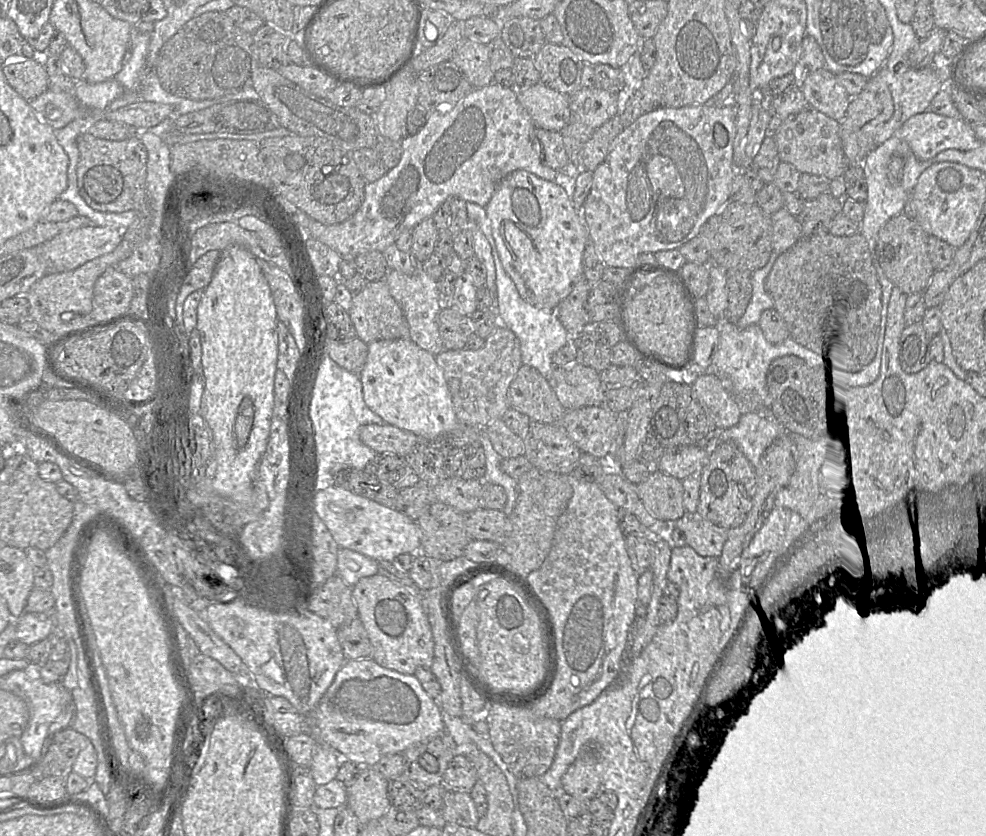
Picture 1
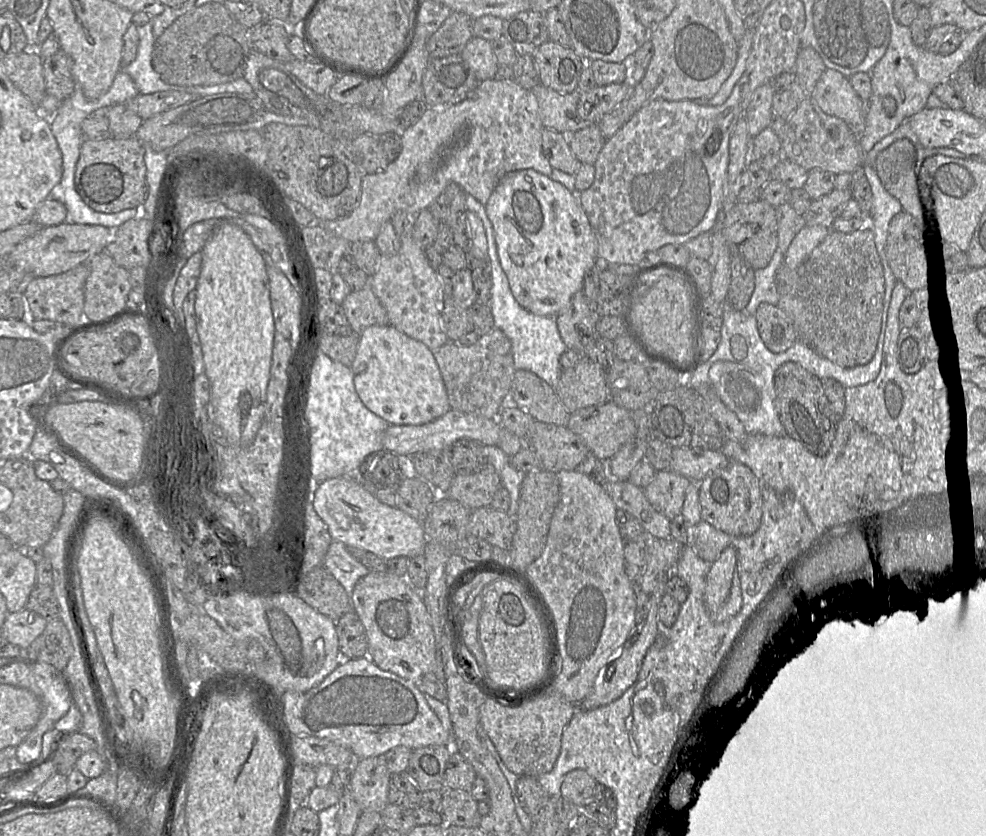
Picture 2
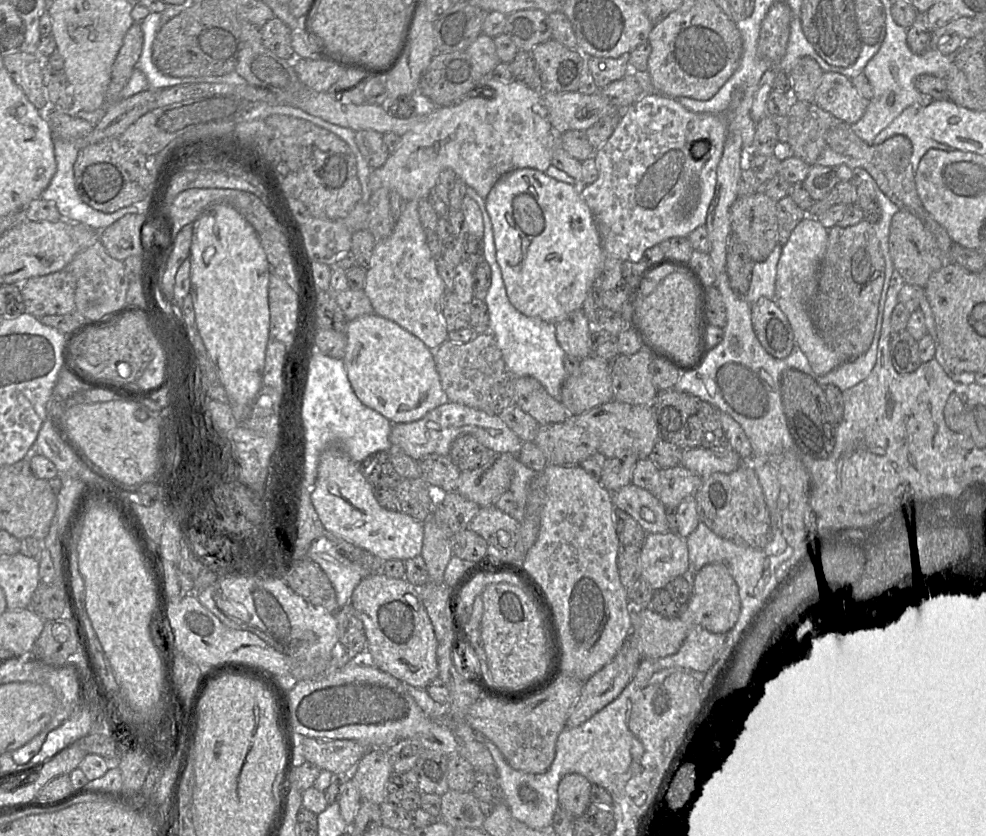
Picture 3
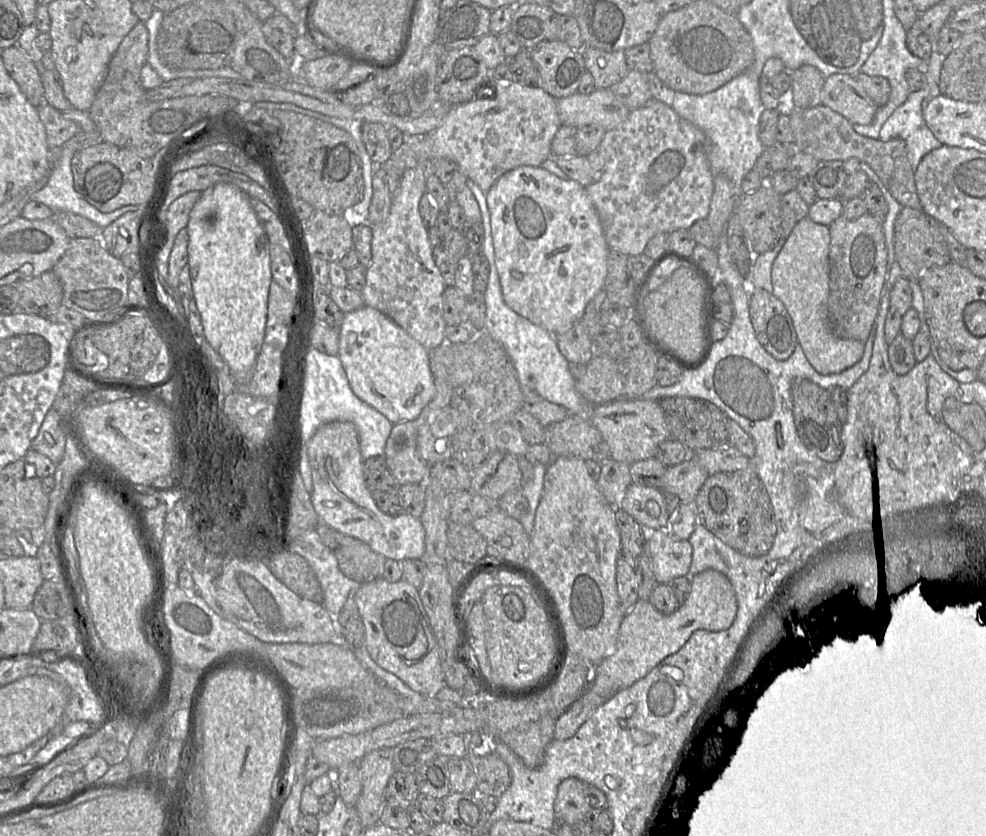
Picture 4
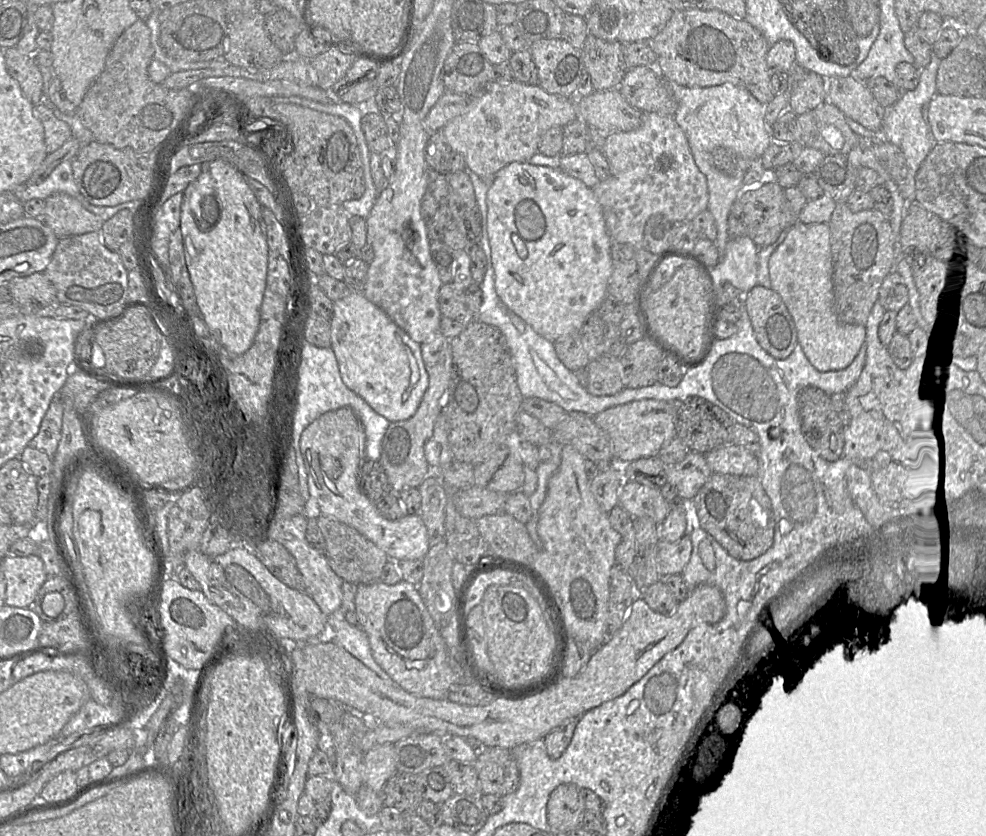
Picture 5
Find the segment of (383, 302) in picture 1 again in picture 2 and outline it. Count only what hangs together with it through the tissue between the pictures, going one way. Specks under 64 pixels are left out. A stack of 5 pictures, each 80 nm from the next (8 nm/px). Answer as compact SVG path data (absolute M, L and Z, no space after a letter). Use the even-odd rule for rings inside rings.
M369 285L360 291L351 292L341 306L356 335L370 326L391 325L386 309Z

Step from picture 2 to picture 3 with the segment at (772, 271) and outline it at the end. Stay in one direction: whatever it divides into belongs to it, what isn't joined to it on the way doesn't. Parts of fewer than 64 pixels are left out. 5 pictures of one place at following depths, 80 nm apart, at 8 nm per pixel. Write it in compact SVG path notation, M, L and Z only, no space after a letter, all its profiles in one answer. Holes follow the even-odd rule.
M777 243L765 261L754 264L750 287L744 296L750 305L753 305L760 297L774 300L777 264L782 248L783 246Z

